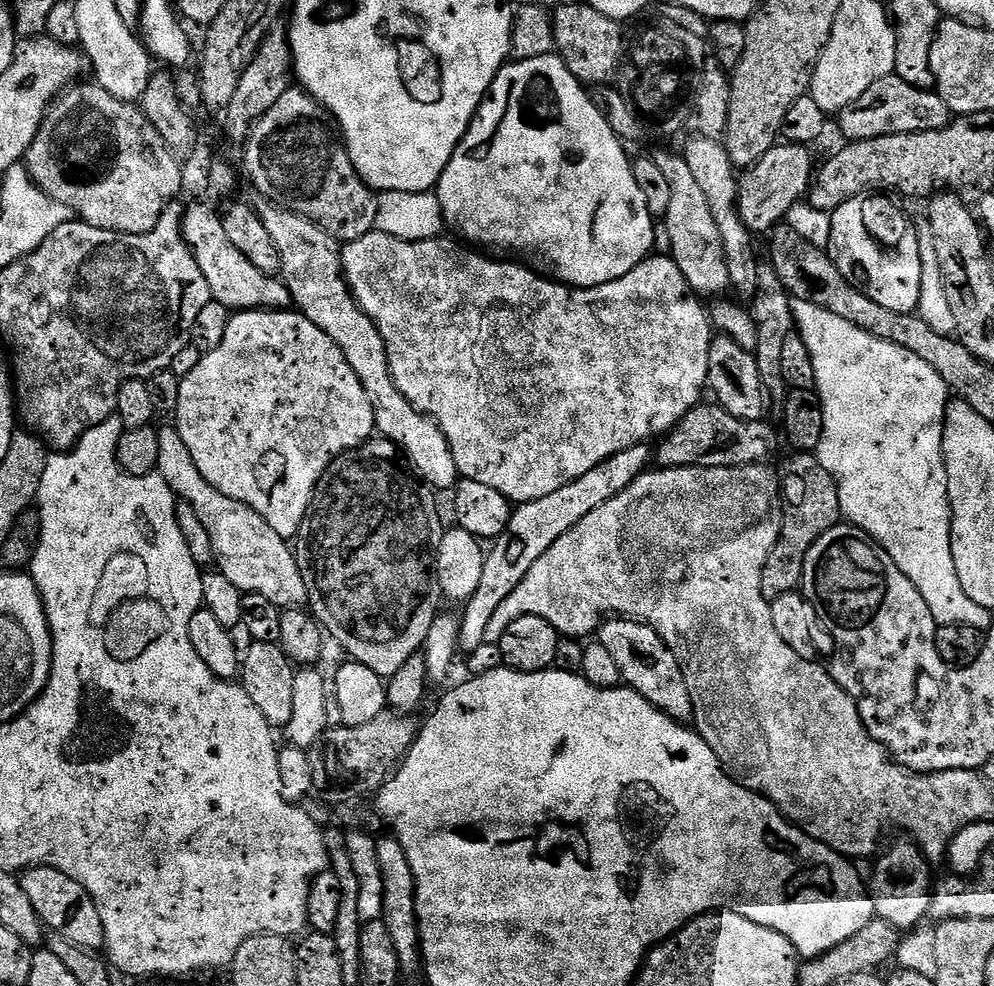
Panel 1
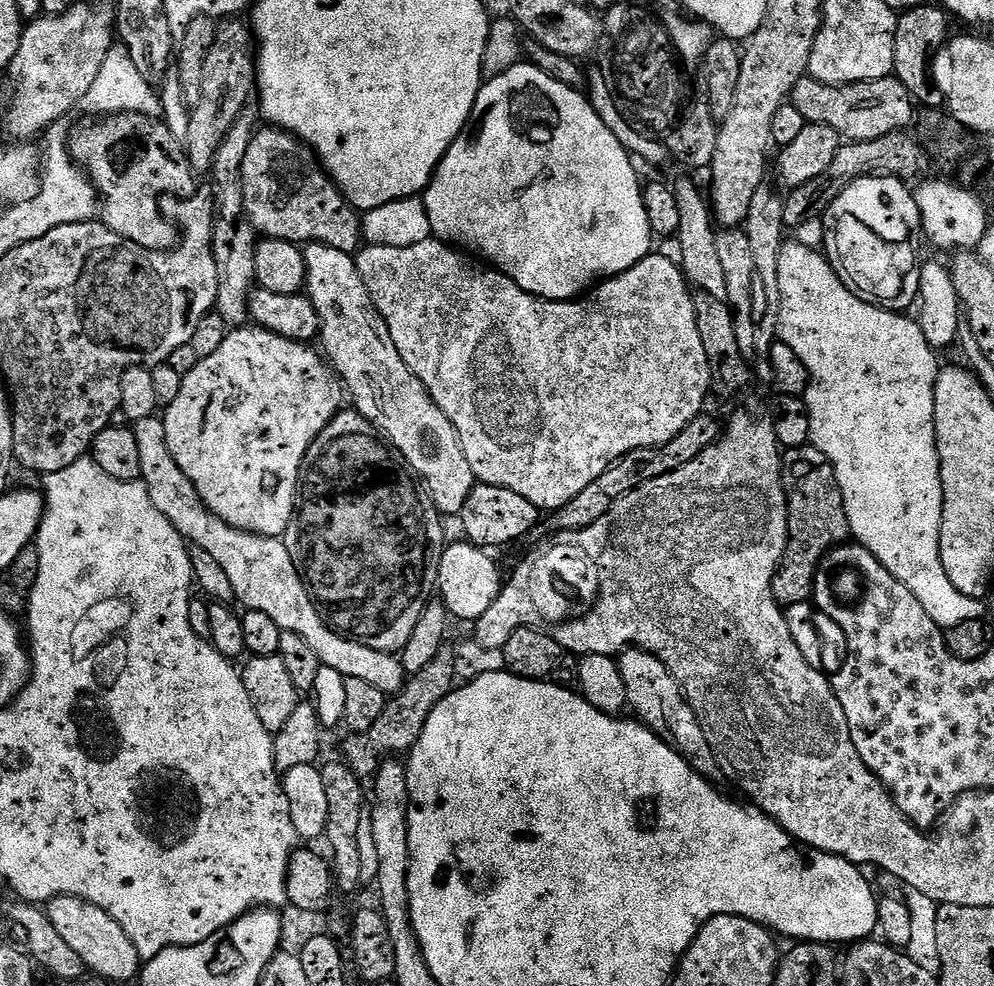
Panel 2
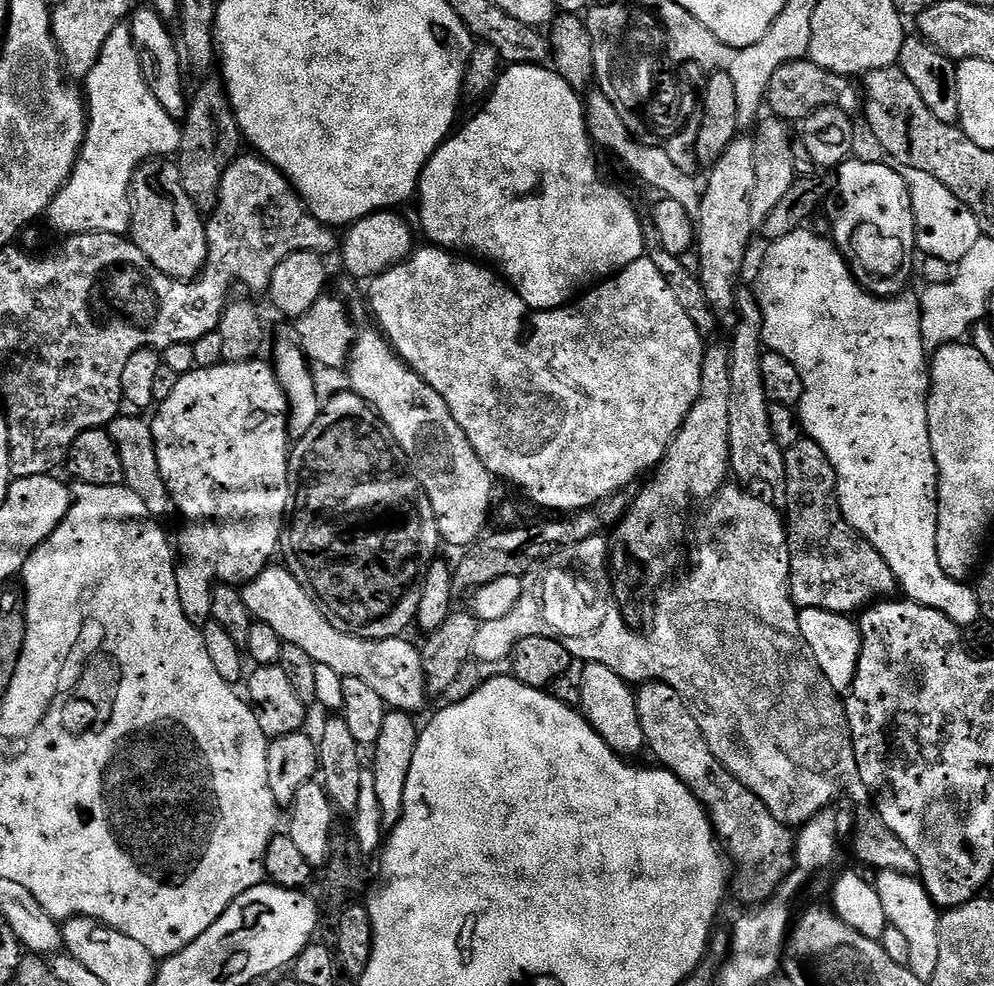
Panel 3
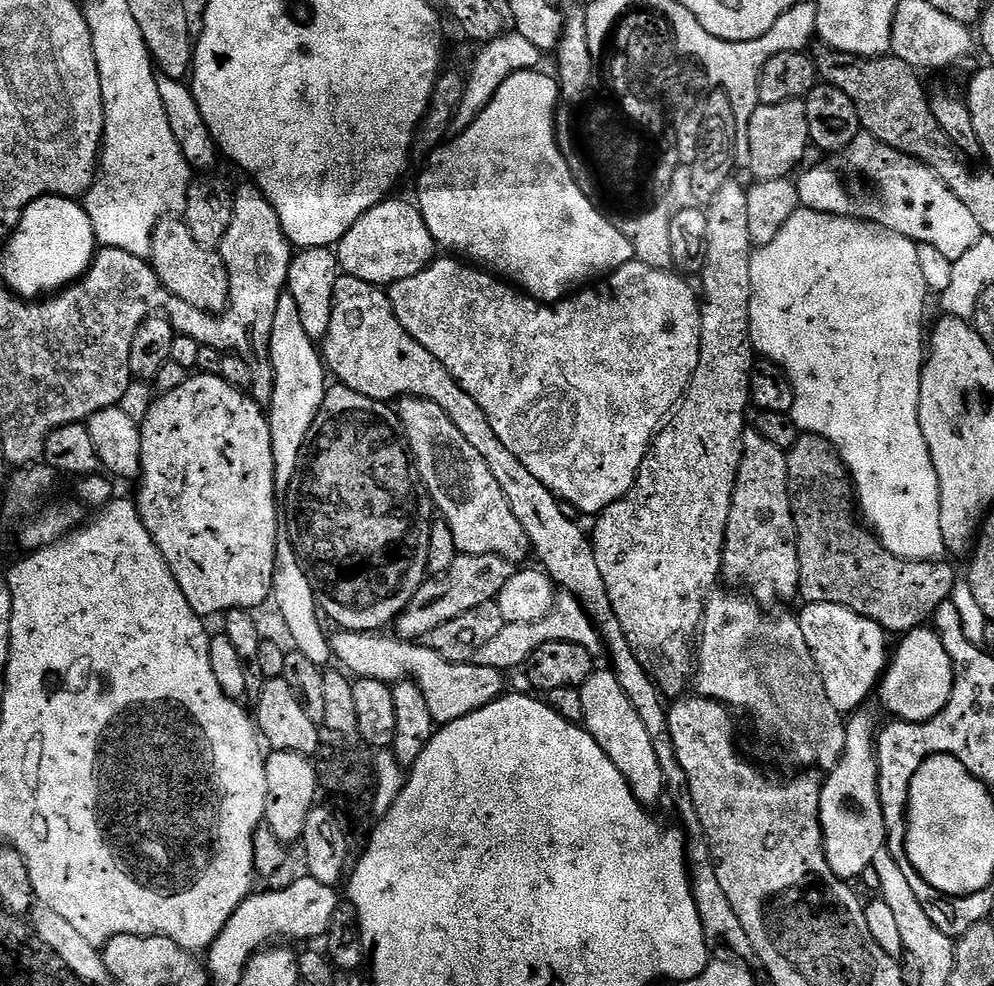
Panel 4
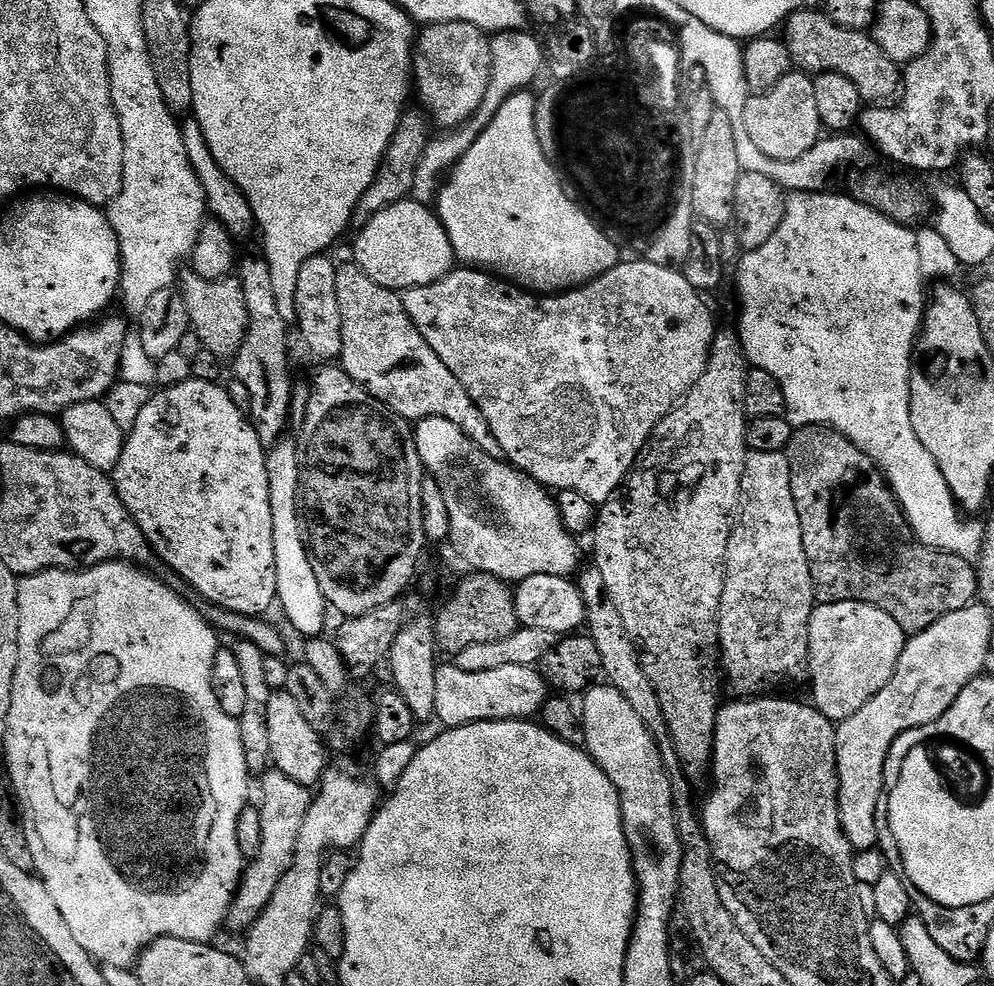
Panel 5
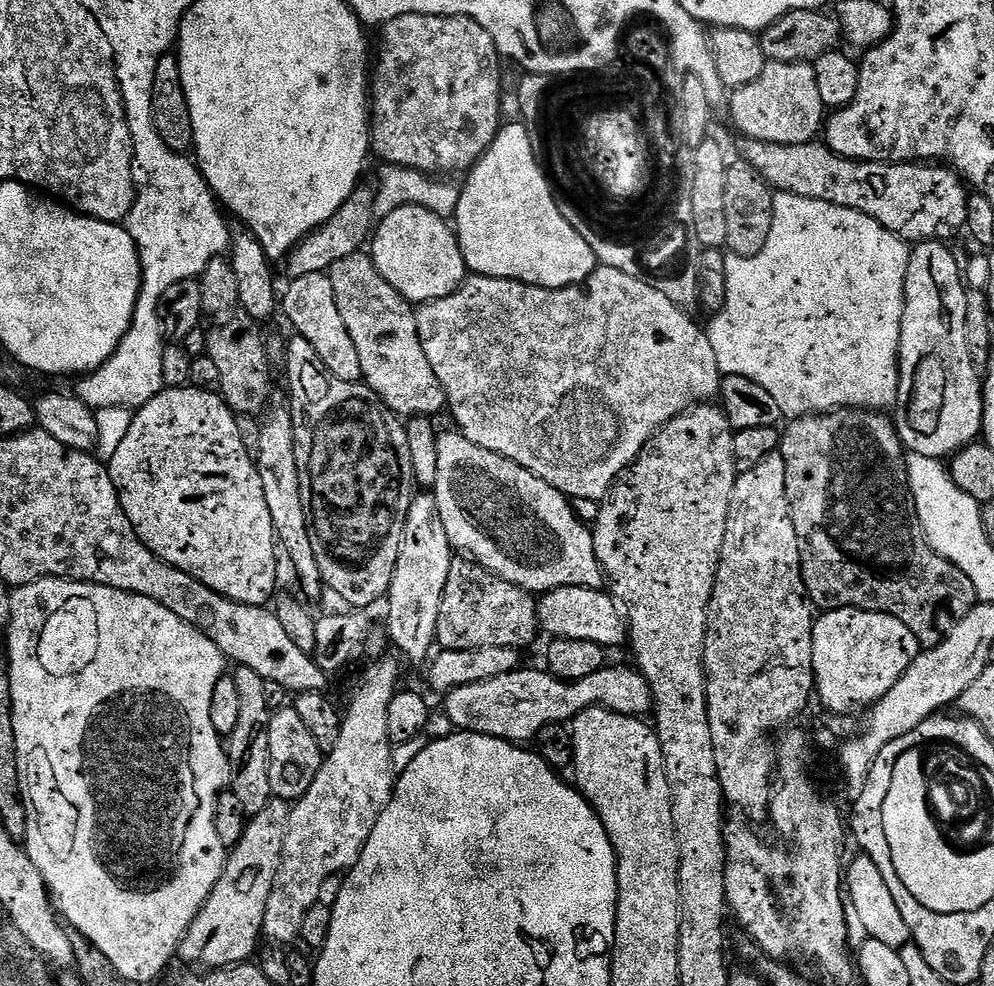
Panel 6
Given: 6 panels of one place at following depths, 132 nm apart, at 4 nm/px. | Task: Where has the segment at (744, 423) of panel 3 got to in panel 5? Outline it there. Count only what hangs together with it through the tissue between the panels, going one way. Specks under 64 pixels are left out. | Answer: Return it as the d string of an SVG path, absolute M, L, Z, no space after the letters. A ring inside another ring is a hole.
M749 452L746 458L746 466L742 474L742 486L740 487L740 502L738 505L738 523L735 525L732 537L728 543L728 563L724 570L724 589L722 590L722 602L720 603L720 616L716 620L718 633L718 656L722 661L722 672L732 683L732 688L737 697L748 698L753 694L765 691L767 684L776 684L779 680L800 680L808 676L808 627L812 611L817 606L816 591L810 574L810 566L806 558L806 546L802 542L802 522L798 518L798 506L794 506L794 498L790 490L790 462L784 452L774 454L762 454L761 452Z

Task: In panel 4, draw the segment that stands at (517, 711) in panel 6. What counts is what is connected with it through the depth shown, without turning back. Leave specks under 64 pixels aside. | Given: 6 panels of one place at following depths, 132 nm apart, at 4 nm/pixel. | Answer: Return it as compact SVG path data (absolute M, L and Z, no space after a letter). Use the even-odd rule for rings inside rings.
M343 630L337 633L337 636L333 635L330 640L332 655L337 661L341 660L345 664L343 667L353 677L374 678L376 681L391 684L408 681L417 684L426 698L426 706L430 706L430 714L437 725L443 726L458 718L466 718L466 714L477 712L482 706L505 695L506 676L497 668L478 666L475 662L451 664L427 643L401 640L392 634L384 636L388 634Z

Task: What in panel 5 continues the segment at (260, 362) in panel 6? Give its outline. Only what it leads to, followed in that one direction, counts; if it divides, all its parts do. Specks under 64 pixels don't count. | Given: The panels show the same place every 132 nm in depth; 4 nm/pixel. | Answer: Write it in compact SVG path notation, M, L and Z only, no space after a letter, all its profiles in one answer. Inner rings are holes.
M184 270L178 276L178 290L184 295L191 331L196 332L198 338L204 343L204 351L221 358L235 357L236 351L240 349L242 342L246 338L246 330L248 329L246 294L242 290L242 282L239 278L230 275L223 276L221 280L207 280L194 271Z

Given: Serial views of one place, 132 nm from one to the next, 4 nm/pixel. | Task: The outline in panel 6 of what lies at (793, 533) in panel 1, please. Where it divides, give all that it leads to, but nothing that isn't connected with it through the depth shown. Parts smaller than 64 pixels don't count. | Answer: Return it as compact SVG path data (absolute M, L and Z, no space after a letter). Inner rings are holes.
M838 408L834 412L821 412L815 416L799 416L787 426L789 428L785 427L780 437L778 451L780 457L786 462L788 513L792 516L794 530L798 534L800 569L813 609L819 610L821 613L833 612L835 608L885 612L898 618L898 622L902 622L906 626L906 630L910 630L910 634L914 634L914 638L920 640L921 649L937 648L949 627L956 621L966 618L966 614L970 614L970 610L976 607L978 593L974 582L970 582L970 578L966 578L966 574L962 574L962 570L958 570L956 564L951 564L946 558L942 558L936 553L922 530L912 491L908 489L908 456L904 444L900 441L900 435L896 432L893 417L871 408Z

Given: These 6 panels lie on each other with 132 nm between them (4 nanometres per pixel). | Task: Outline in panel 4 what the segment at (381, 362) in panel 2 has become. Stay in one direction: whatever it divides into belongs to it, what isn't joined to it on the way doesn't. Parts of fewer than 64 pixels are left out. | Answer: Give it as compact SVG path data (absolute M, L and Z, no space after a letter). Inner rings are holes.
M416 396L401 399L398 404L398 415L402 435L406 447L414 461L414 471L435 511L450 526L450 534L454 534L454 546L457 553L494 554L513 562L524 562L530 556L530 545L526 538L526 530L522 530L522 522L514 518L514 510L510 510L510 502L506 502L506 494L502 494L502 486L494 482L494 474L490 474L490 466L482 462L482 454L466 442L466 434L446 418L442 406L433 400L419 400Z

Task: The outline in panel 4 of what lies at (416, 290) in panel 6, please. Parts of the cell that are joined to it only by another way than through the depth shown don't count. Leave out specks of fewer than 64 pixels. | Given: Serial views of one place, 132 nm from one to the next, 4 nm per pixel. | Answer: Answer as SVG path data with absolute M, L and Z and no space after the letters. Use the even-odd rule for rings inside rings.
M389 198L366 210L366 214L346 230L334 251L343 275L362 278L362 282L377 286L391 286L426 270L426 266L437 259L438 245L415 203Z

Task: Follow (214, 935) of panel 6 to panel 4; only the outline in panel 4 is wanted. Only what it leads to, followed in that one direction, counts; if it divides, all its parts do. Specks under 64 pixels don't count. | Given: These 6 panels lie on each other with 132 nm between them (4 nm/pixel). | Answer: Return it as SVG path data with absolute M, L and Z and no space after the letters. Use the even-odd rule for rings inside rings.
M269 751L264 758L266 766L266 810L264 824L282 841L299 841L306 830L306 822L317 807L318 768L309 757L293 752Z

